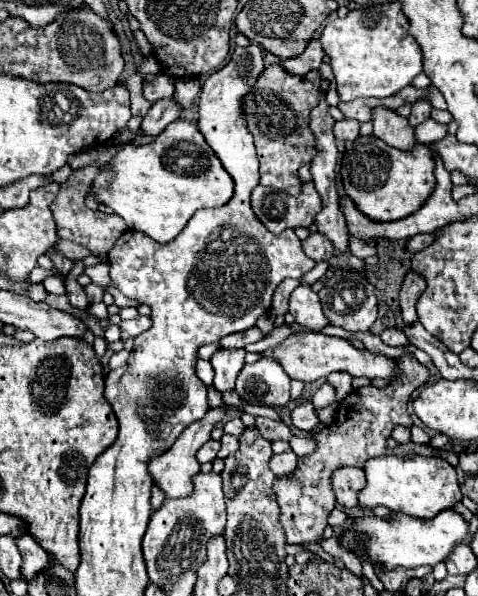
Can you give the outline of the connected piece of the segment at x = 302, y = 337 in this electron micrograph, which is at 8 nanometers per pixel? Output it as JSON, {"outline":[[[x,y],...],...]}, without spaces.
{"outline":[[[309,330],[291,334],[277,348],[267,348],[265,352],[261,352],[261,356],[277,360],[291,380],[301,380],[301,382],[315,382],[317,378],[325,378],[331,372],[349,372],[351,376],[365,376],[369,380],[399,376],[399,368],[395,360],[385,358],[381,354],[371,354],[369,350],[361,352],[343,338],[325,336],[321,332],[309,332]]]}

